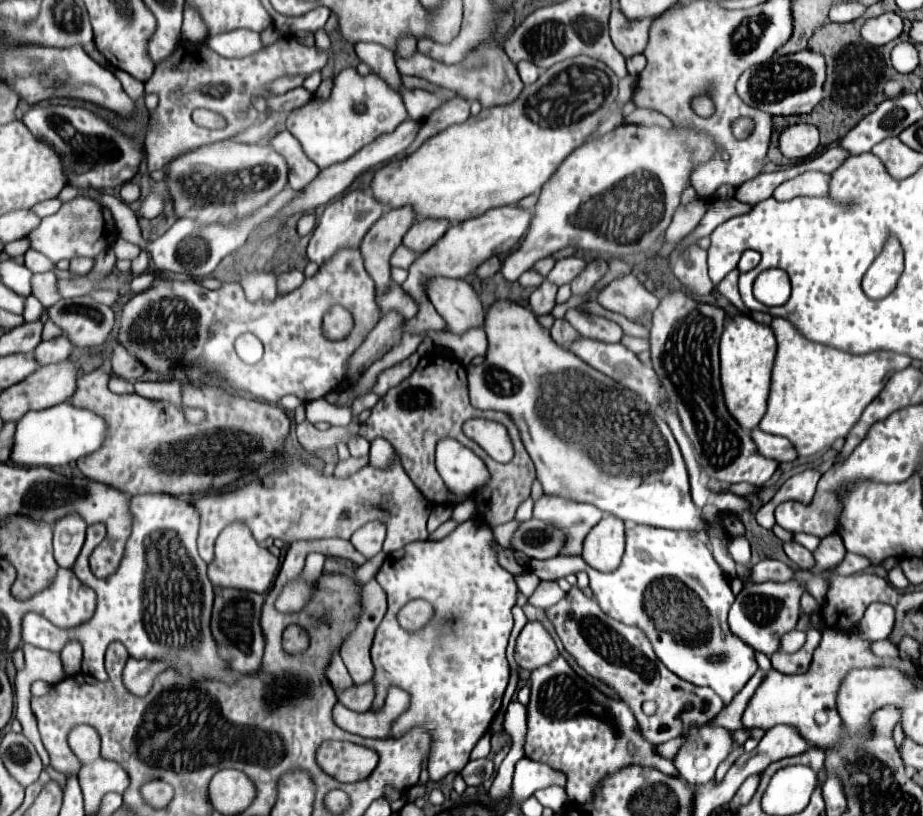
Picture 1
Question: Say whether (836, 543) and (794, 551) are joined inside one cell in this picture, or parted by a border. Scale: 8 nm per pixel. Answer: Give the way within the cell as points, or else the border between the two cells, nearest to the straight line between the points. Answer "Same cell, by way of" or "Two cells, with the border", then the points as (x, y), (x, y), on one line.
Two cells, with the border (812, 552), (815, 557), (817, 569)

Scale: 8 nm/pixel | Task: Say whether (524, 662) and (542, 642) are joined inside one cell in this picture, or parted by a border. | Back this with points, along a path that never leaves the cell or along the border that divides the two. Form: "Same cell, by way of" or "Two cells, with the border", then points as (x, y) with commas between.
Same cell, by way of (536, 657)

